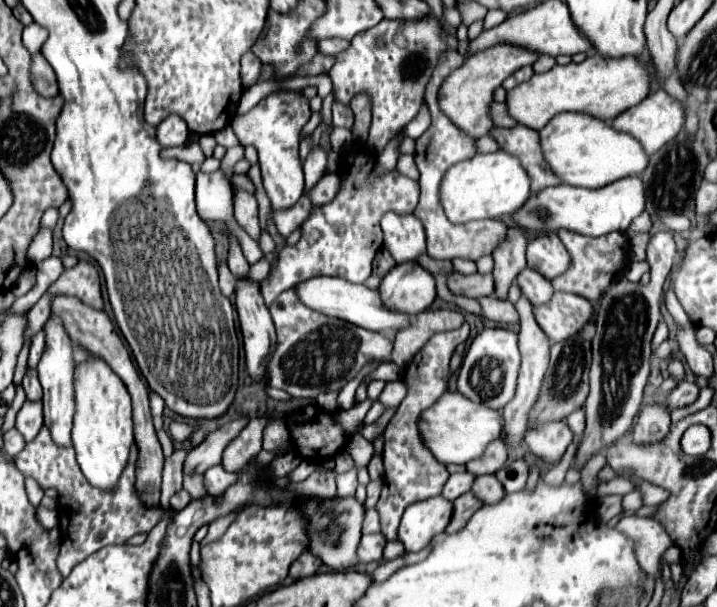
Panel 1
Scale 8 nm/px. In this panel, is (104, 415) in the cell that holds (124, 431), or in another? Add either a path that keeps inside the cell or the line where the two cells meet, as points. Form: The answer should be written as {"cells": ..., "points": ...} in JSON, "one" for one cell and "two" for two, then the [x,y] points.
{"cells":"one","points":[[125,438],[106,430]]}

